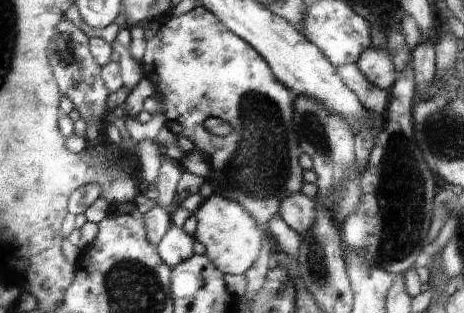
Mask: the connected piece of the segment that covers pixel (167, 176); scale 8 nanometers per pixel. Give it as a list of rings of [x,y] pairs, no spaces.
[[[162,156],[160,174],[156,178],[154,190],[158,190],[158,196],[155,201],[158,207],[171,212],[174,208],[174,196],[178,186],[178,181],[184,172],[182,166],[170,156]]]

